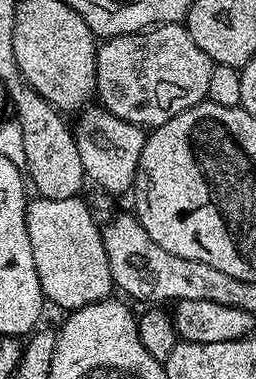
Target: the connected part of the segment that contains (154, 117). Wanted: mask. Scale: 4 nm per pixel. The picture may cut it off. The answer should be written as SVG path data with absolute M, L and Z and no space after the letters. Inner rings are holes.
M182 23L160 24L150 30L129 32L118 37L108 48L100 47L97 52L95 74L98 80L97 100L104 104L112 116L120 116L128 124L158 126L169 122L186 108L207 100L209 78L213 61L193 42L193 38Z

